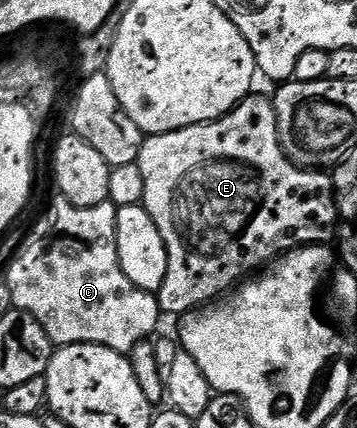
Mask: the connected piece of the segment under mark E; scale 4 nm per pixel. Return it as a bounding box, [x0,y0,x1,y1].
[139,93,337,317]

